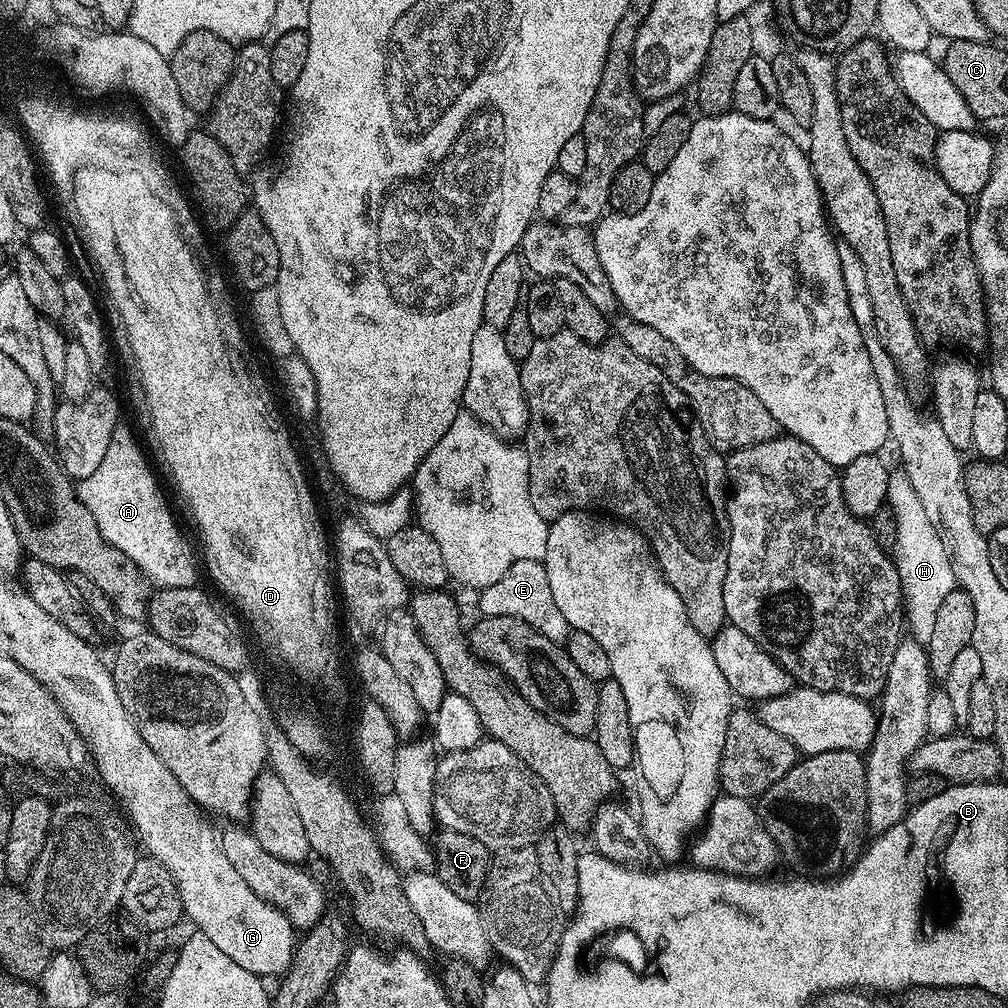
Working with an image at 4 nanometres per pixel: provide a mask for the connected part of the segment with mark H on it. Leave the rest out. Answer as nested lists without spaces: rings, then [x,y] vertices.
[[[903,470],[893,471],[888,477],[887,507],[894,510],[894,518],[898,522],[894,563],[900,571],[900,585],[904,591],[906,628],[911,639],[924,646],[934,630],[938,610],[942,610],[942,602],[946,602],[946,594],[957,591],[956,572],[952,568],[952,557],[948,555],[946,546],[942,546],[942,538],[938,538],[938,530],[930,526],[926,509]]]

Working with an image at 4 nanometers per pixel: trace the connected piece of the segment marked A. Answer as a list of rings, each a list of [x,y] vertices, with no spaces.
[[[124,426],[117,427],[110,450],[106,450],[106,458],[102,458],[98,470],[94,470],[90,478],[79,481],[78,495],[86,510],[94,514],[102,538],[106,538],[110,546],[118,546],[157,589],[197,587],[192,548],[184,541],[172,517],[168,500],[160,493],[160,484],[143,450]]]

